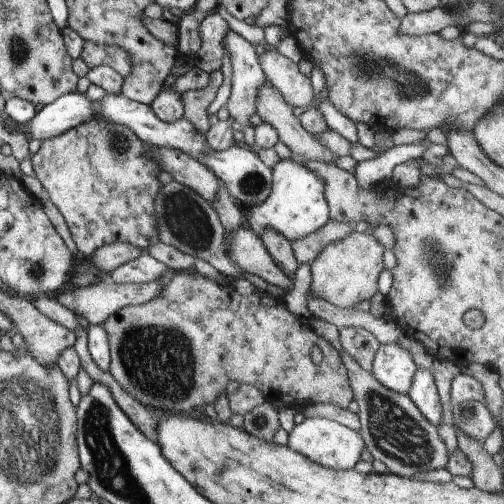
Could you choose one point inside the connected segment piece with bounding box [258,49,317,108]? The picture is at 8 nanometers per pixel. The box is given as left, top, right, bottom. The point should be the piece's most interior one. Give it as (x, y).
(295, 88)

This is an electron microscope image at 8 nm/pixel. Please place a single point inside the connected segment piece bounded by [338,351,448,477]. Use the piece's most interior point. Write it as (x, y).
(394, 432)

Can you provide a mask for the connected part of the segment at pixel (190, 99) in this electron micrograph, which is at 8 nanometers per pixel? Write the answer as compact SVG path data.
M218 69L209 73L209 82L205 88L189 90L180 96L183 104L183 116L181 118L191 122L193 130L197 130L199 134L205 134L213 121L213 118L207 115L207 106L213 102L221 83L222 74L221 70Z

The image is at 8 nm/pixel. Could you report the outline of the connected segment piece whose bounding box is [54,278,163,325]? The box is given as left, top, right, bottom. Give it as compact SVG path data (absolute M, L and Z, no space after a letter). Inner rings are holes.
M160 278L151 280L151 282L143 282L143 284L115 284L106 279L97 281L95 284L87 284L83 288L73 288L67 284L54 298L61 306L65 306L67 310L74 314L79 314L81 318L85 318L88 325L95 325L103 324L111 314L115 314L121 308L147 303L157 298L162 290L163 286L161 285Z

